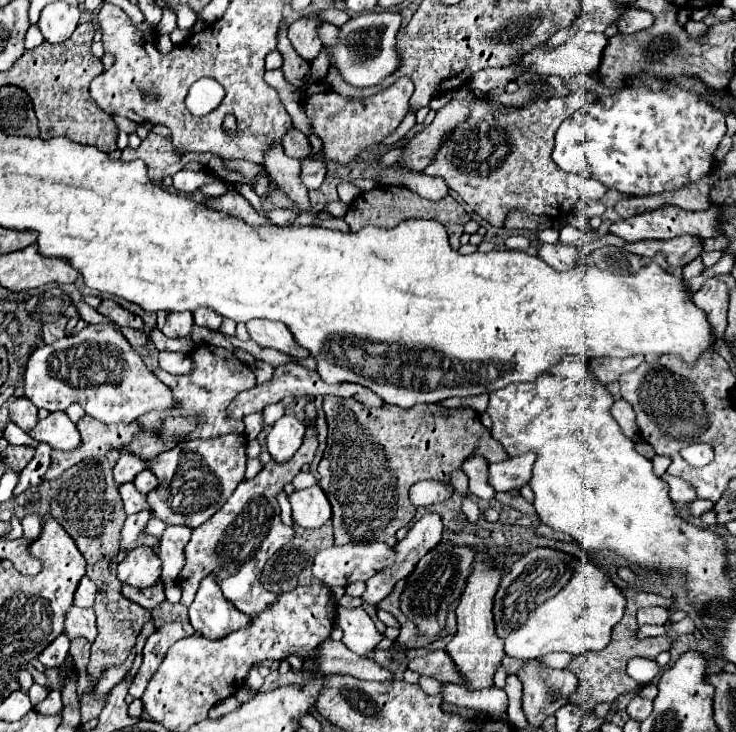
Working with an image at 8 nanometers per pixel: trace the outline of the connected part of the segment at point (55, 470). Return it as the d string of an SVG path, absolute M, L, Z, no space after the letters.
M83 415L77 423L81 431L81 447L79 451L73 451L71 455L55 455L51 453L51 467L45 475L45 479L55 479L59 477L65 469L71 465L83 461L83 459L99 459L107 455L113 449L123 449L127 447L139 433L141 425L129 423L129 425L103 425L91 415Z

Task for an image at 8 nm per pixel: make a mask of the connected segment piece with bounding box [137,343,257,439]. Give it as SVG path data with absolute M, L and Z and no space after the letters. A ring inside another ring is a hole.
M201 343L191 351L191 359L193 359L193 371L189 375L169 375L165 371L157 371L155 375L173 389L175 399L179 399L179 407L171 413L163 413L163 415L143 415L137 421L143 423L143 427L155 427L155 423L161 423L163 417L167 415L191 415L191 413L199 413L203 417L203 423L199 425L199 431L195 431L195 435L189 435L187 439L193 437L201 437L201 439L211 439L211 437L221 437L227 433L243 433L243 425L233 425L233 419L227 419L223 415L223 411L227 409L227 405L231 403L231 399L245 391L255 387L255 373L251 371L249 365L241 363L235 359L233 351L225 349L225 347L217 347L217 345L209 345L209 343Z

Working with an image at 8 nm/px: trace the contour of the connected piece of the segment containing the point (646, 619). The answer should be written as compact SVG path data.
M647 607L637 611L637 623L665 623L667 609L665 607Z

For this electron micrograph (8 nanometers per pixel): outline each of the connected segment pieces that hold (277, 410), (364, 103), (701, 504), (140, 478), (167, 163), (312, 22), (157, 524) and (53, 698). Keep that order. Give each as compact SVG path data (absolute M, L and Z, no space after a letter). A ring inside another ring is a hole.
M273 403L273 405L267 405L263 409L263 423L265 425L273 425L279 417L281 417L281 411L285 411L283 403Z
M399 77L391 87L369 97L353 99L353 97L343 97L333 89L329 89L323 93L307 95L301 101L301 105L307 119L311 121L311 131L323 141L321 157L325 161L349 165L359 157L359 153L379 145L385 137L389 137L399 127L399 123L409 111L411 95L413 95L411 79Z
M695 499L695 501L687 503L687 507L689 507L689 511L691 511L693 517L701 517L703 513L707 513L713 507L713 503L705 501L705 499Z
M145 469L141 475L137 475L137 479L135 479L133 483L135 483L135 487L139 489L139 493L147 495L151 489L157 487L157 477L155 477L149 469Z
M149 133L147 139L143 139L143 143L137 149L127 147L123 151L121 159L123 161L133 161L133 159L145 161L151 181L161 183L163 177L175 175L189 161L199 161L203 167L207 167L211 163L211 159L215 159L215 157L211 153L185 153L183 157L179 157L175 153L171 141L167 141L163 135Z
M313 13L309 17L299 17L289 27L289 41L295 47L295 51L306 59L309 64L314 60L314 52L320 52L322 42L318 36L317 29L325 21L321 19L321 13Z
M151 517L149 519L149 523L145 525L145 529L143 529L143 533L145 535L153 535L153 537L161 537L163 535L163 531L165 531L165 523L163 521L159 521L159 519L155 519L155 517Z
M53 689L45 701L41 701L39 705L35 705L35 709L43 715L61 715L63 711L63 703L61 703L61 691Z

